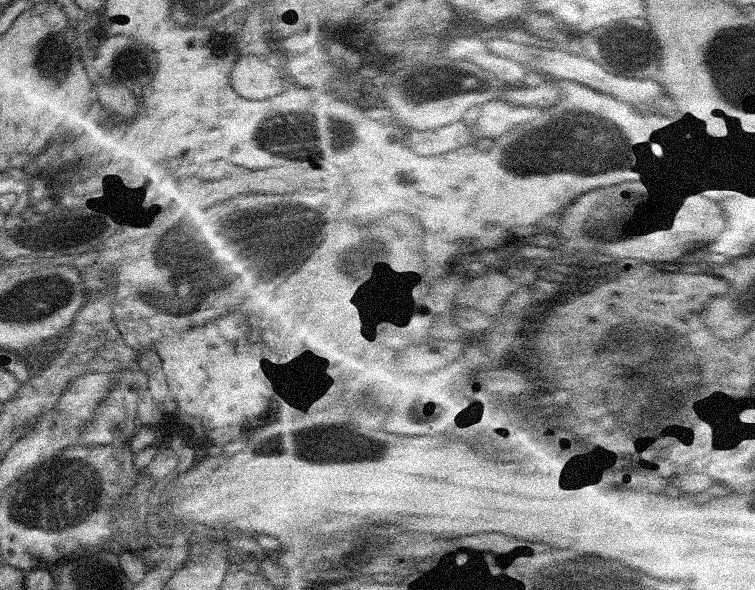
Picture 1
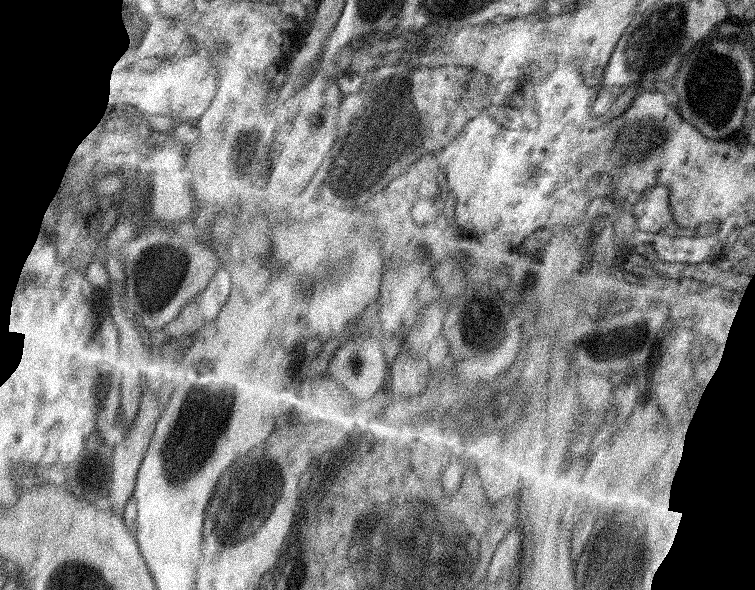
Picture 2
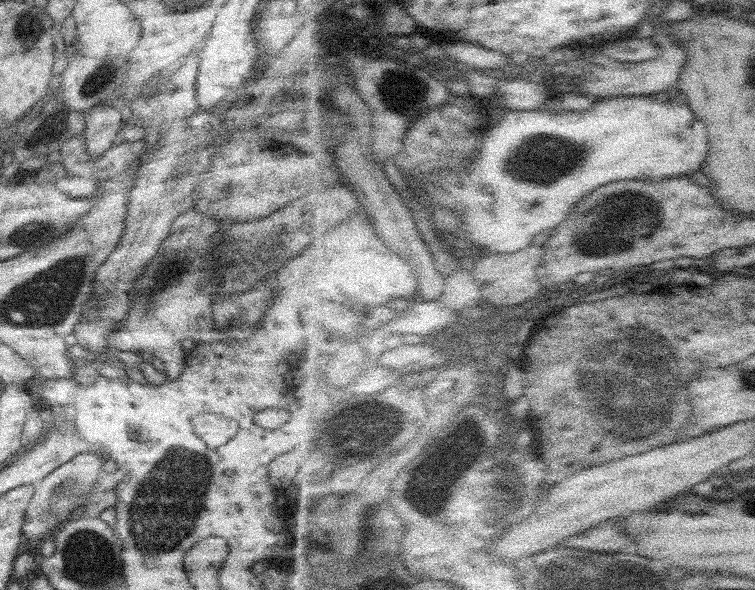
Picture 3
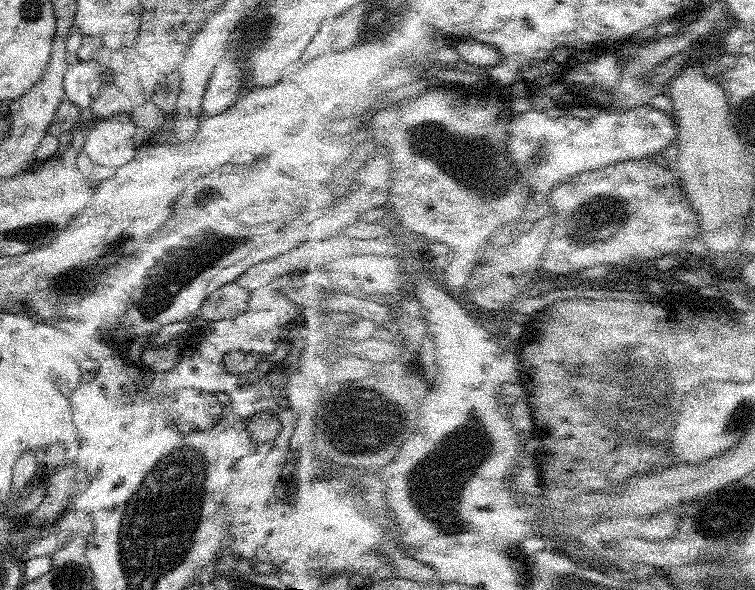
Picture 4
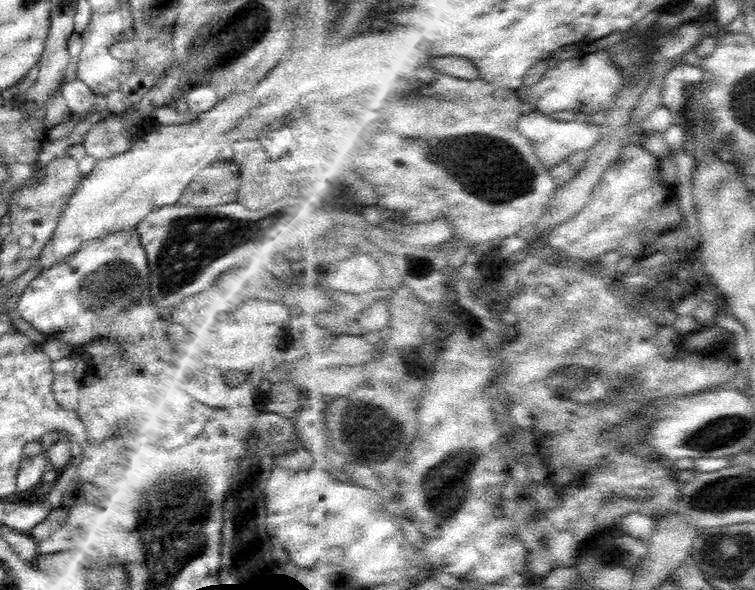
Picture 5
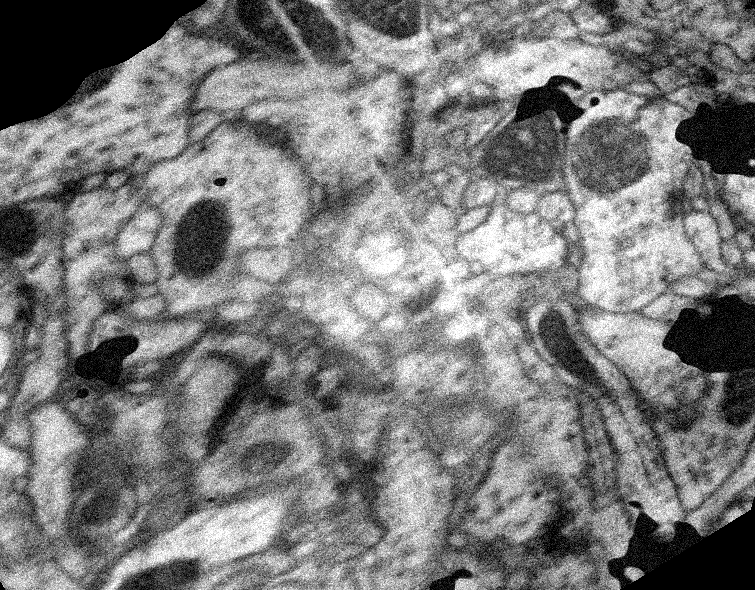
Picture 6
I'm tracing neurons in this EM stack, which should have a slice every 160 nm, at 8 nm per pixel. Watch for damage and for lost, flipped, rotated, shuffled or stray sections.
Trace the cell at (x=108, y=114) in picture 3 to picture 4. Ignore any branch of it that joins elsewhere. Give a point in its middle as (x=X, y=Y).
(x=110, y=143)

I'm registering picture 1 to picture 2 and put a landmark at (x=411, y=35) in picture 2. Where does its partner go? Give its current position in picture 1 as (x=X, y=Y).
(x=104, y=263)

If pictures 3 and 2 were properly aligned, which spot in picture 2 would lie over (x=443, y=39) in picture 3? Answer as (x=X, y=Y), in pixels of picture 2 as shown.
(x=104, y=300)

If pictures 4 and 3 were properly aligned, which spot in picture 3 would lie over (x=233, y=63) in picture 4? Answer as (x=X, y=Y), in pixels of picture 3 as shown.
(x=224, y=58)

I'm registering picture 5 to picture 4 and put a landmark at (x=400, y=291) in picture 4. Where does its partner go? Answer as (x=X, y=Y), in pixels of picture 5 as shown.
(x=399, y=289)

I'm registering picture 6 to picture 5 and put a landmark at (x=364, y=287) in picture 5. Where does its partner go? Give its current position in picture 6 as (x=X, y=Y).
(x=376, y=275)

